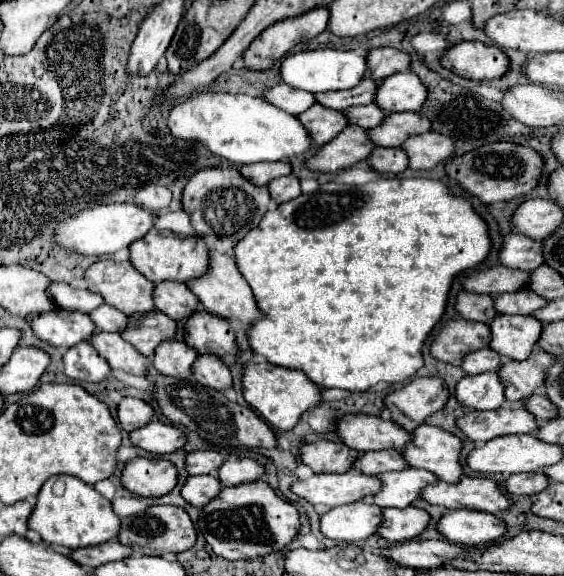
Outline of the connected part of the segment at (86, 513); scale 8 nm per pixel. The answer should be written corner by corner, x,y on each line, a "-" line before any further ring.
56,475
56,477
50,477
44,483
42,491
38,493
38,501
30,515
28,527
32,531
38,531
44,543
48,545
78,549
78,547
100,545
110,539
116,539
120,523
122,523
120,517
112,511
110,499
102,497
94,487
86,485
78,477

